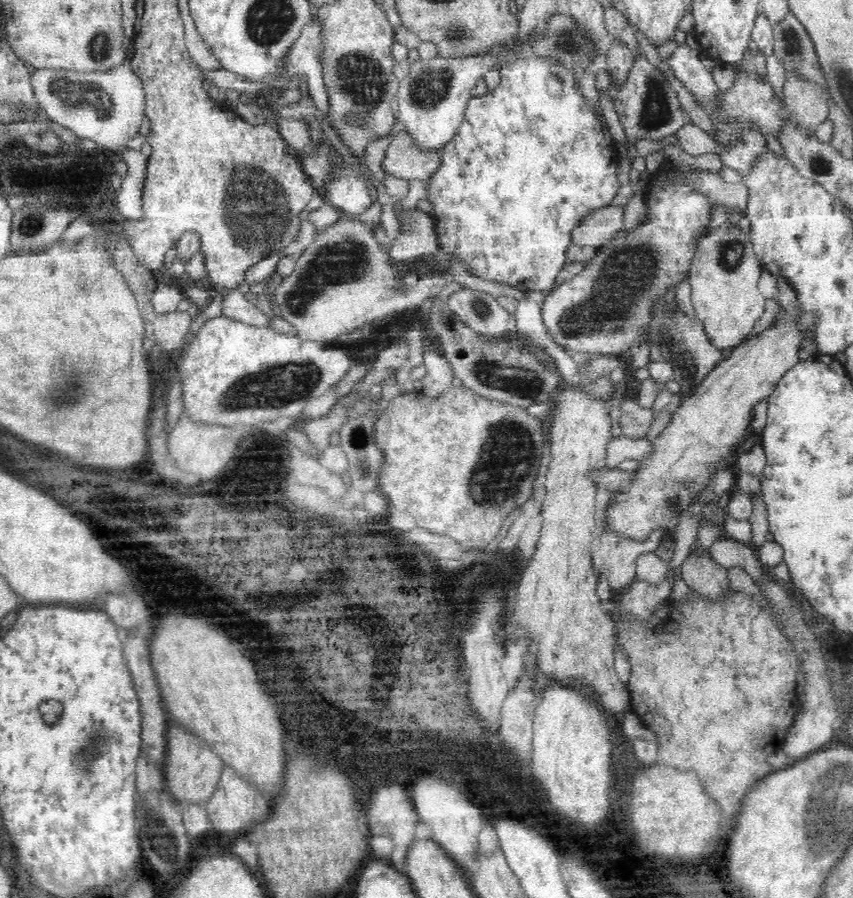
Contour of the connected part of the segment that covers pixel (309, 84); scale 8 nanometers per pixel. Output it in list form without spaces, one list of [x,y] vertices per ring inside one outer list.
[[[311,19],[302,30],[302,34],[290,48],[286,56],[286,79],[299,76],[304,80],[304,90],[311,94],[317,108],[324,114],[324,120],[333,130],[329,120],[328,99],[323,84],[322,69],[319,63],[319,45],[321,26],[319,20]]]

